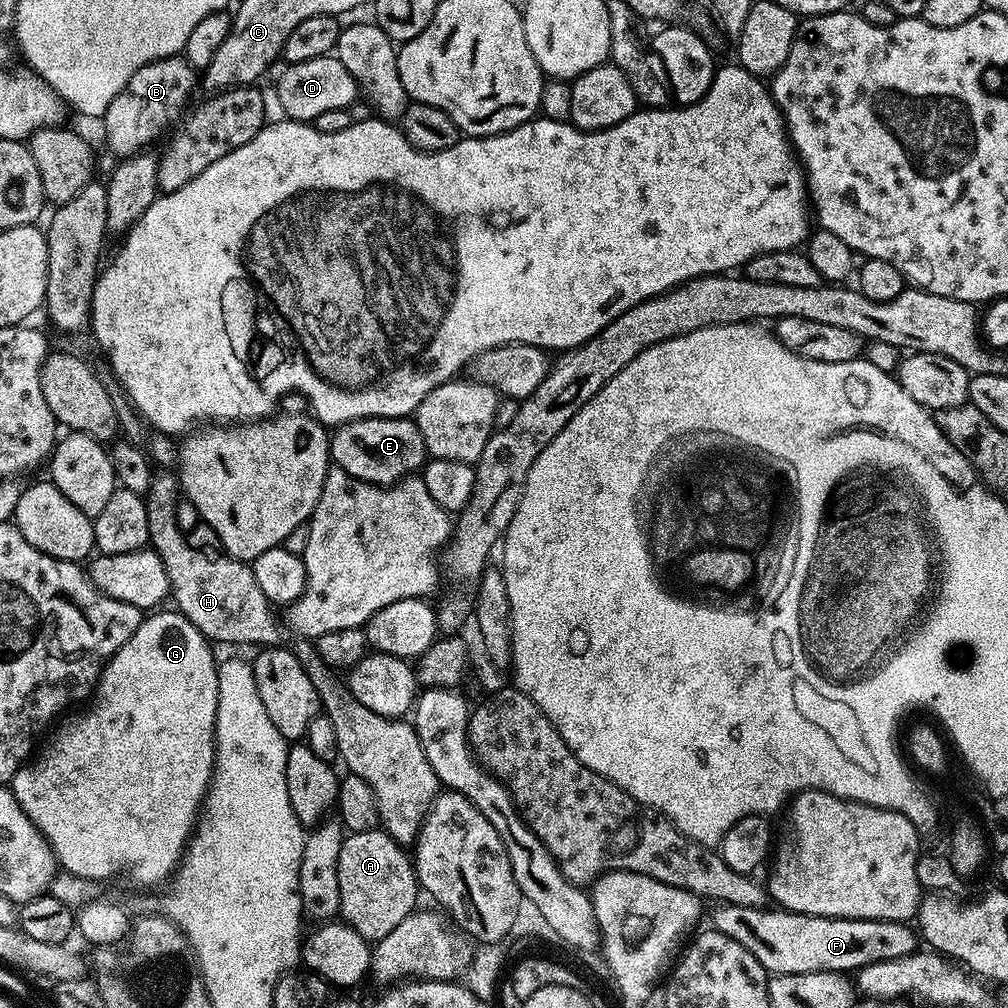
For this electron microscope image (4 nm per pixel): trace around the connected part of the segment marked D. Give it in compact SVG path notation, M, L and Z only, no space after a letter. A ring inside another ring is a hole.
M335 55L316 56L308 61L288 64L276 84L276 96L287 119L297 122L314 122L330 110L351 109L358 96L356 80Z

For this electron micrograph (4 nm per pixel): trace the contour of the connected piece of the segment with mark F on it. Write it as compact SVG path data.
M720 904L712 912L711 927L715 931L734 938L769 974L814 974L815 972L855 973L867 964L880 963L882 960L898 959L917 951L918 936L915 931L908 929L909 925L895 920L842 920L835 916L804 916L801 912L775 910L768 912L764 908L743 908L733 904Z

